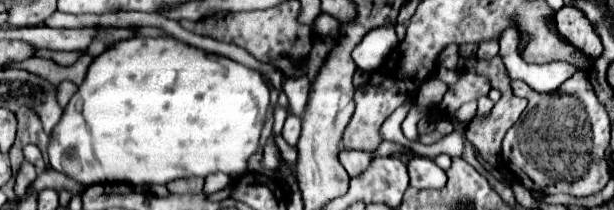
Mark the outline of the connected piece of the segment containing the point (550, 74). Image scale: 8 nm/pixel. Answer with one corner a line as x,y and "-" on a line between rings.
510,27
500,37
500,55
502,55
504,67
510,79
526,81
532,89
540,93
550,93
558,89
558,85
562,85
568,77
574,75
574,71
578,71
572,65
558,63
558,61
546,63
546,65
524,63
516,49
518,49
518,31

